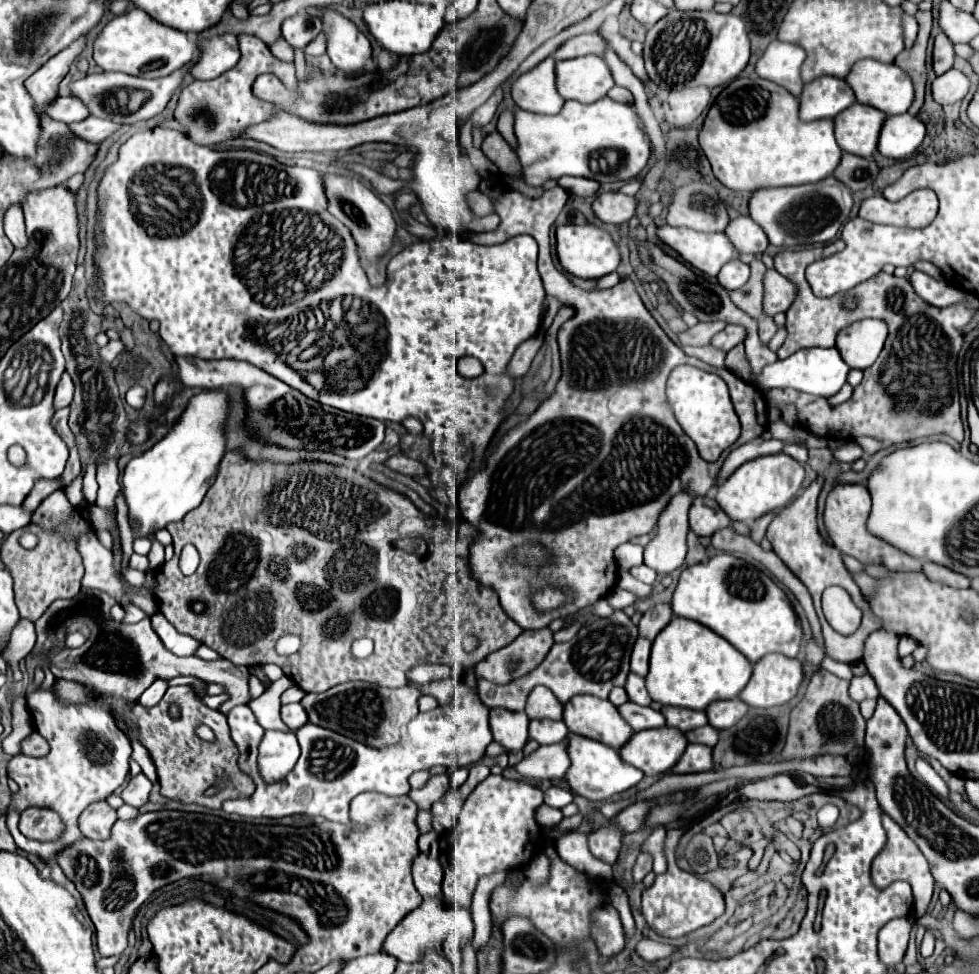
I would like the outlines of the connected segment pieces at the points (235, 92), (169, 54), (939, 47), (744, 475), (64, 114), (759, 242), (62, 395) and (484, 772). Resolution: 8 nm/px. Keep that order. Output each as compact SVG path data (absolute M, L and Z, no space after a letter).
M242 35L238 39L240 39L242 57L234 69L230 69L230 71L226 71L220 77L210 79L210 81L194 81L188 87L184 87L180 93L174 117L184 127L188 127L188 137L200 145L214 145L214 143L220 143L226 139L234 139L246 127L250 127L258 121L264 121L266 117L270 117L274 111L280 109L280 107L270 105L266 101L260 101L252 95L254 77L258 77L262 73L274 73L282 81L286 81L288 87L296 85L294 63L276 59L270 53L270 49L266 47L266 43L254 35Z
M138 7L116 15L94 41L94 61L104 71L120 71L138 77L166 77L178 69L178 65L192 61L194 53L196 41L192 35L158 23Z
M938 33L936 41L934 41L934 71L936 71L936 75L942 75L952 65L954 65L952 41L944 33Z
M786 453L764 455L738 467L718 487L716 501L718 505L722 505L722 509L732 521L750 523L760 519L766 513L782 511L786 505L790 505L794 497L798 497L798 493L802 491L802 483L804 483L804 467L798 461L794 461L790 455Z
M56 97L44 109L44 113L48 113L48 117L52 117L54 121L62 121L62 123L74 123L88 117L88 109L82 105L82 101L74 97Z
M738 217L726 227L726 235L734 241L740 253L764 253L768 247L768 237L762 227L752 217Z
M64 373L58 387L56 387L56 395L54 395L54 409L62 409L62 407L68 407L70 401L72 401L72 395L74 395L74 385L70 381L70 375Z
M476 763L476 765L472 765L472 767L470 767L470 775L468 775L466 783L460 787L460 793L462 793L462 797L466 799L466 797L472 793L472 789L474 789L474 787L476 787L480 781L484 781L488 775L490 775L490 769L488 769L488 767L484 767L482 763Z

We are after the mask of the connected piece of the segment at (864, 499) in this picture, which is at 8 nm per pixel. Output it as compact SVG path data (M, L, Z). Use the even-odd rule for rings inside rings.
M842 483L834 487L826 499L826 509L824 509L824 525L834 541L834 547L840 549L846 555L856 557L860 563L874 563L874 565L884 565L892 571L920 571L922 561L892 547L890 543L882 541L880 537L872 535L866 529L866 519L870 515L870 493L866 485L850 485Z

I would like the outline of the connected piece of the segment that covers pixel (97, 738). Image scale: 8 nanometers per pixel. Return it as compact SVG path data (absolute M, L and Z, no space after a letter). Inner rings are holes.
M54 685L48 689L36 689L26 695L28 711L34 721L34 729L48 741L50 753L44 757L12 757L8 775L18 783L17 793L12 794L6 811L6 823L16 845L26 853L36 853L44 861L52 859L66 845L82 839L78 831L78 815L90 801L106 799L128 777L128 759L132 753L130 741L120 727L120 719L102 707L100 693L88 685L88 703L66 705L60 701ZM76 763L76 765L62 765ZM28 807L46 807L56 811L64 823L64 833L56 841L34 841L20 833L20 813Z

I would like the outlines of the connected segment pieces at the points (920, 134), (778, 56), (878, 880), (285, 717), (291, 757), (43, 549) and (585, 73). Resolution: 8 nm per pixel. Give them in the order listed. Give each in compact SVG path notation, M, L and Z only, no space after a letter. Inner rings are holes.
M910 113L894 115L890 117L890 121L886 121L886 129L882 129L882 141L878 141L878 151L890 159L908 159L922 145L924 137L926 137L926 127L918 117L912 117Z
M776 39L766 47L764 55L758 59L756 73L762 79L774 81L790 89L790 93L794 93L796 97L800 97L804 87L800 79L800 67L804 59L806 59L806 53L802 47Z
M884 815L884 829L888 833L888 845L886 849L872 861L872 883L878 887L878 889L884 889L888 887L890 883L902 879L902 881L908 881L912 888L914 897L913 912L916 918L924 917L926 911L928 911L928 905L932 901L932 887L934 887L934 879L932 879L932 873L928 869L928 861L926 857L922 855L922 851L916 847L916 843L890 819Z
M300 703L282 705L280 715L282 715L282 721L284 721L292 731L296 731L296 729L302 727L304 723L308 723L308 715L306 715L306 711L304 711L304 707L302 707Z
M266 731L260 741L258 767L266 781L280 781L296 765L300 745L292 731Z
M26 525L26 527L10 533L4 539L2 561L6 563L6 569L10 571L10 575L14 579L14 593L16 593L16 605L18 605L20 617L28 619L32 623L44 615L44 611L50 607L52 601L72 599L80 591L78 581L82 581L82 577L84 577L84 565L82 565L80 553L76 551L74 541L66 541L58 535L48 535L36 525ZM24 531L30 531L38 537L38 545L32 551L24 549L18 543L18 539Z
M598 55L566 59L556 65L558 93L564 99L594 103L614 87L614 79L606 61Z

